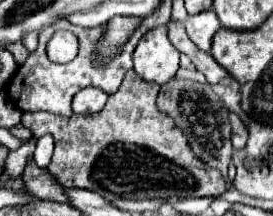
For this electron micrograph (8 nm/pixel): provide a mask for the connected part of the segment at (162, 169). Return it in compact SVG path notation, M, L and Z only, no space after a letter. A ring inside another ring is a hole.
M129 71L117 93L109 95L103 111L95 115L73 115L59 117L45 111L23 113L21 123L33 133L33 137L43 137L45 133L55 139L55 153L47 171L63 187L79 187L99 193L101 197L113 199L169 199L169 197L219 197L227 191L223 175L205 165L191 149L185 133L175 125L175 121L161 113L155 105L159 93L157 83L141 79L135 71Z

